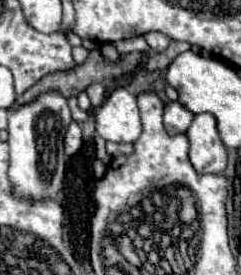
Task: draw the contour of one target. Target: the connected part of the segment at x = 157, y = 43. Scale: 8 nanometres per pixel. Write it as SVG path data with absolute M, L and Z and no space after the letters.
M156 31L146 33L146 35L144 35L144 39L146 39L146 43L148 43L154 51L164 51L164 49L168 47L168 43L170 43L170 39L168 39L166 35L156 33Z

